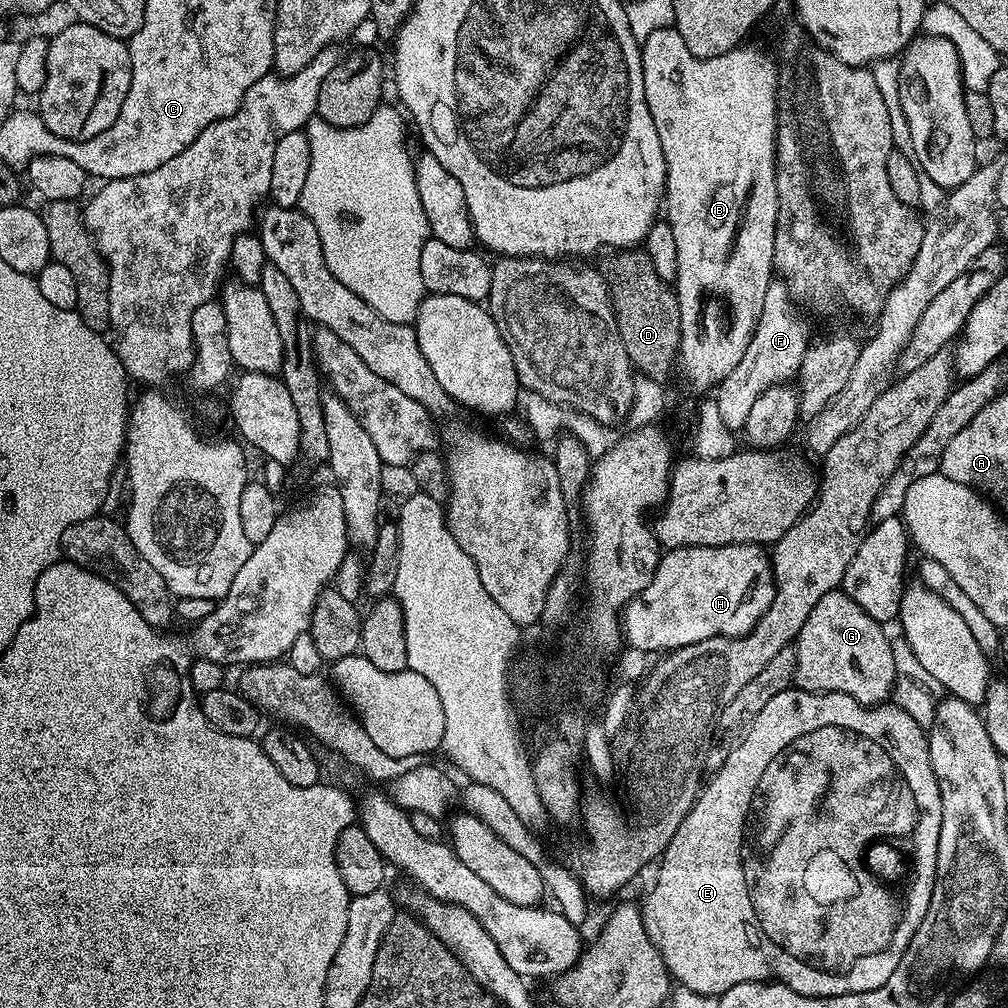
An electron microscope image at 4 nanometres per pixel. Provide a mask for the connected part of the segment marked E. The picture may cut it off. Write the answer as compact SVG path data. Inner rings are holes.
M793 686L782 694L774 694L774 698L762 706L724 765L711 773L712 781L703 785L686 818L682 818L682 826L678 826L674 838L670 838L670 846L666 846L658 861L656 881L648 897L642 900L646 934L668 967L669 977L679 987L719 998L730 986L758 980L785 984L803 996L824 996L824 976L820 976L818 970L806 966L806 962L798 962L798 958L758 934L742 859L746 825L762 770L770 766L779 752L785 752L790 742L822 726L838 726L878 742L878 746L890 754L906 786L910 786L914 802L920 803L920 828L916 828L916 888L912 888L912 900L908 900L908 904L926 914L934 890L938 834L942 830L942 798L930 762L926 732L895 702L869 706L846 694L804 692Z

